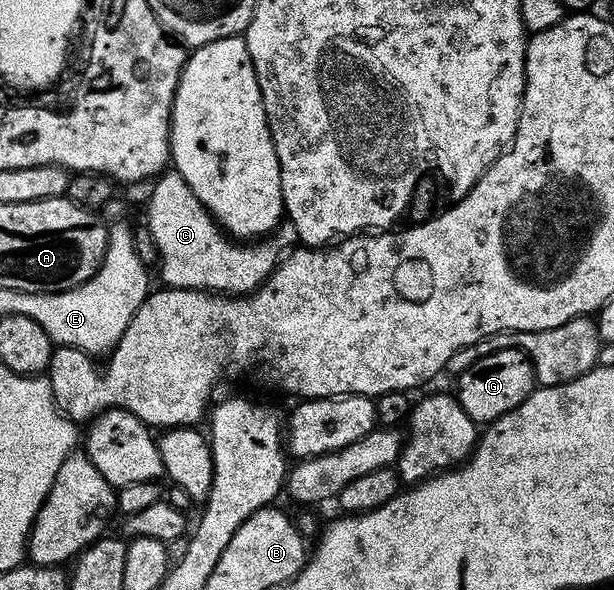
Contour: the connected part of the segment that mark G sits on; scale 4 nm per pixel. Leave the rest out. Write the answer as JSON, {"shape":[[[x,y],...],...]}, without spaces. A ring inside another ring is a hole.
{"shape":[[[514,347],[493,351],[477,359],[473,367],[458,374],[457,381],[459,381],[457,396],[461,407],[465,415],[469,415],[469,419],[473,419],[479,427],[486,427],[492,421],[501,419],[501,415],[513,411],[513,407],[521,407],[521,403],[525,403],[528,395],[537,388],[534,365],[525,353]]]}

